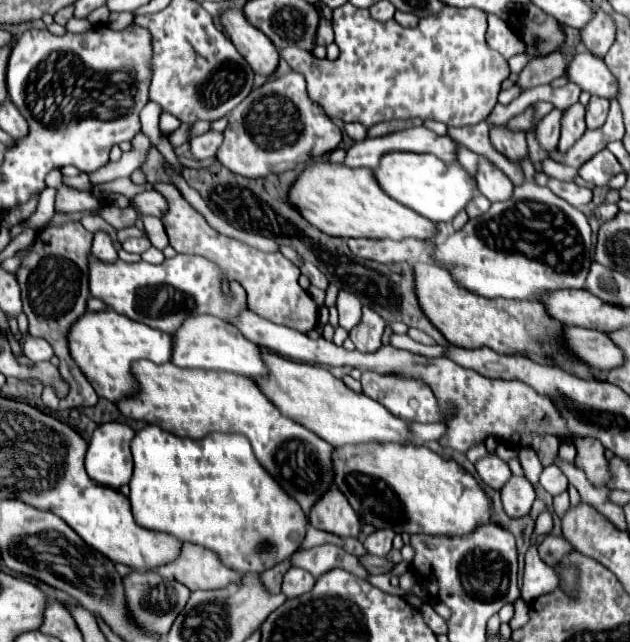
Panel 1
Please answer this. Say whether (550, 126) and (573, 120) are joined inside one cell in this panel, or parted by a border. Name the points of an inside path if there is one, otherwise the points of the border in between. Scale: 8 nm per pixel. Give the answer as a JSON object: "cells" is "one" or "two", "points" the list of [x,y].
{"cells":"two","points":[[557,150],[557,146],[561,137],[561,128],[563,127],[563,116],[565,110]]}

